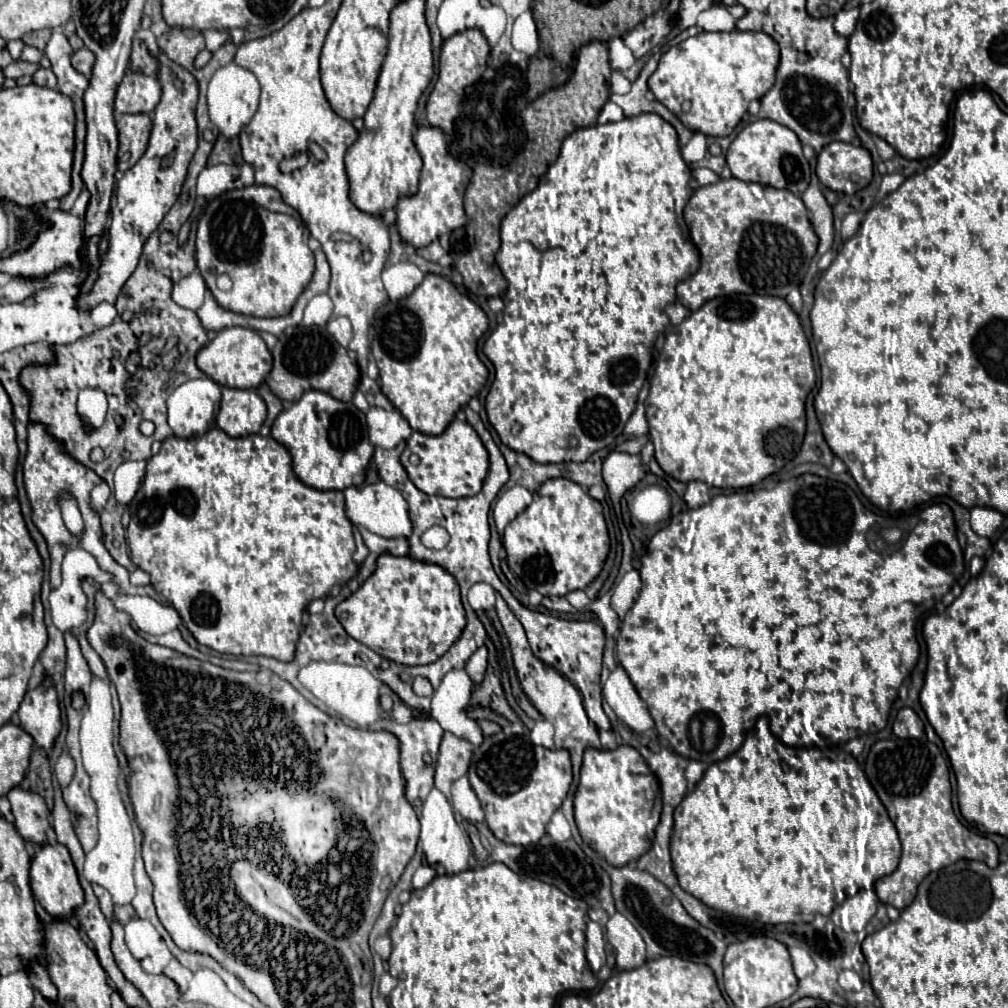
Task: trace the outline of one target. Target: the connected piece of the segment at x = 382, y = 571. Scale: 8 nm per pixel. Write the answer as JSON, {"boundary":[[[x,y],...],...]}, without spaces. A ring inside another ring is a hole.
{"boundary":[[[381,555],[375,573],[335,609],[345,631],[381,657],[399,665],[435,663],[465,629],[465,609],[457,581],[439,565],[411,557]]]}

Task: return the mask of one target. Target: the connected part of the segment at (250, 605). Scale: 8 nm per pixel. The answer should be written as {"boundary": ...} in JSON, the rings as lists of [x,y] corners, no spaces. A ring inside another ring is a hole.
{"boundary":[[[209,429],[209,433],[197,439],[167,437],[161,445],[161,451],[153,455],[147,463],[147,473],[141,489],[131,501],[131,523],[127,527],[127,541],[131,547],[131,561],[151,575],[153,589],[165,597],[165,601],[177,609],[185,627],[191,631],[199,645],[211,647],[227,655],[265,655],[279,661],[291,661],[295,657],[295,645],[299,633],[303,631],[303,613],[313,599],[327,599],[329,591],[335,585],[345,585],[355,573],[357,563],[353,561],[355,553],[355,535],[353,525],[345,515],[343,491],[319,491],[307,487],[293,473],[293,463],[289,451],[273,441],[273,437],[249,435],[249,437],[229,437],[221,429]]]}

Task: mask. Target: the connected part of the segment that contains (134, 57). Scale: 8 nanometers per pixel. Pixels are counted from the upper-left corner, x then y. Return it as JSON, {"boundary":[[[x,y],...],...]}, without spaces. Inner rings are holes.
{"boundary":[[[141,39],[133,41],[133,53],[131,53],[131,65],[135,71],[145,75],[157,75],[159,61],[149,53],[147,45]]]}

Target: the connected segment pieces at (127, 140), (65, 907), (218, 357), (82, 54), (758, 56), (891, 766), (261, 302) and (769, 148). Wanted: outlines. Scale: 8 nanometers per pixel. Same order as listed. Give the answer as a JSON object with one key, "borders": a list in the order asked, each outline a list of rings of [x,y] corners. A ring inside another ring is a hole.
{"borders":[[[[119,115],[119,151],[117,151],[117,169],[127,171],[139,161],[147,149],[147,137],[151,135],[151,115]]],[[[59,843],[41,845],[41,849],[31,859],[29,877],[31,877],[33,895],[39,899],[43,909],[55,919],[67,919],[83,903],[83,889],[79,885],[75,865],[65,845],[59,845]]],[[[227,327],[219,331],[197,355],[197,367],[215,383],[231,389],[257,389],[269,375],[271,365],[273,357],[261,335],[245,327]]],[[[83,47],[83,49],[79,49],[79,51],[73,53],[71,63],[73,63],[73,67],[75,67],[79,73],[91,77],[91,69],[93,69],[93,63],[95,63],[95,55],[93,55],[87,47]]],[[[729,31],[697,33],[663,53],[657,71],[649,79],[649,89],[683,125],[713,137],[729,135],[745,115],[753,99],[761,99],[775,83],[779,65],[779,45],[767,33]],[[683,101],[691,101],[691,111],[683,113]]],[[[881,739],[877,741],[865,761],[865,775],[885,805],[903,845],[899,867],[875,881],[875,893],[881,903],[905,909],[915,893],[917,885],[931,871],[953,865],[959,859],[991,861],[991,867],[999,865],[999,850],[989,837],[971,833],[953,813],[951,783],[947,761],[939,747],[927,739]]],[[[251,185],[243,189],[233,189],[213,199],[199,221],[197,227],[197,269],[209,287],[211,295],[223,309],[235,309],[235,313],[251,313],[251,317],[283,317],[291,305],[295,305],[299,293],[303,293],[311,273],[313,273],[313,253],[307,247],[307,227],[303,225],[299,213],[283,203],[281,195],[273,187]],[[229,275],[233,287],[221,291],[217,287],[217,277]]],[[[767,119],[753,121],[747,127],[743,127],[743,131],[735,137],[727,151],[727,165],[733,177],[741,181],[753,181],[777,189],[787,189],[795,195],[801,195],[811,181],[811,167],[809,161],[803,157],[799,137],[785,125]]]]}

